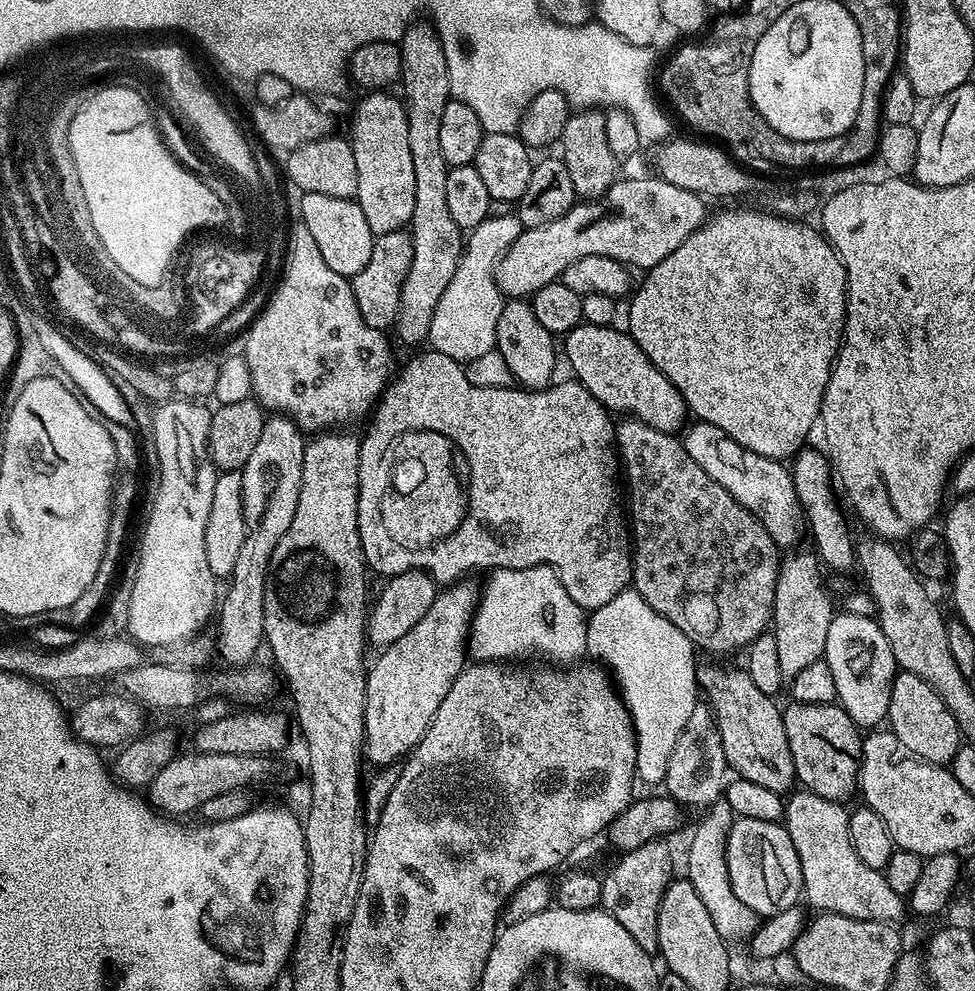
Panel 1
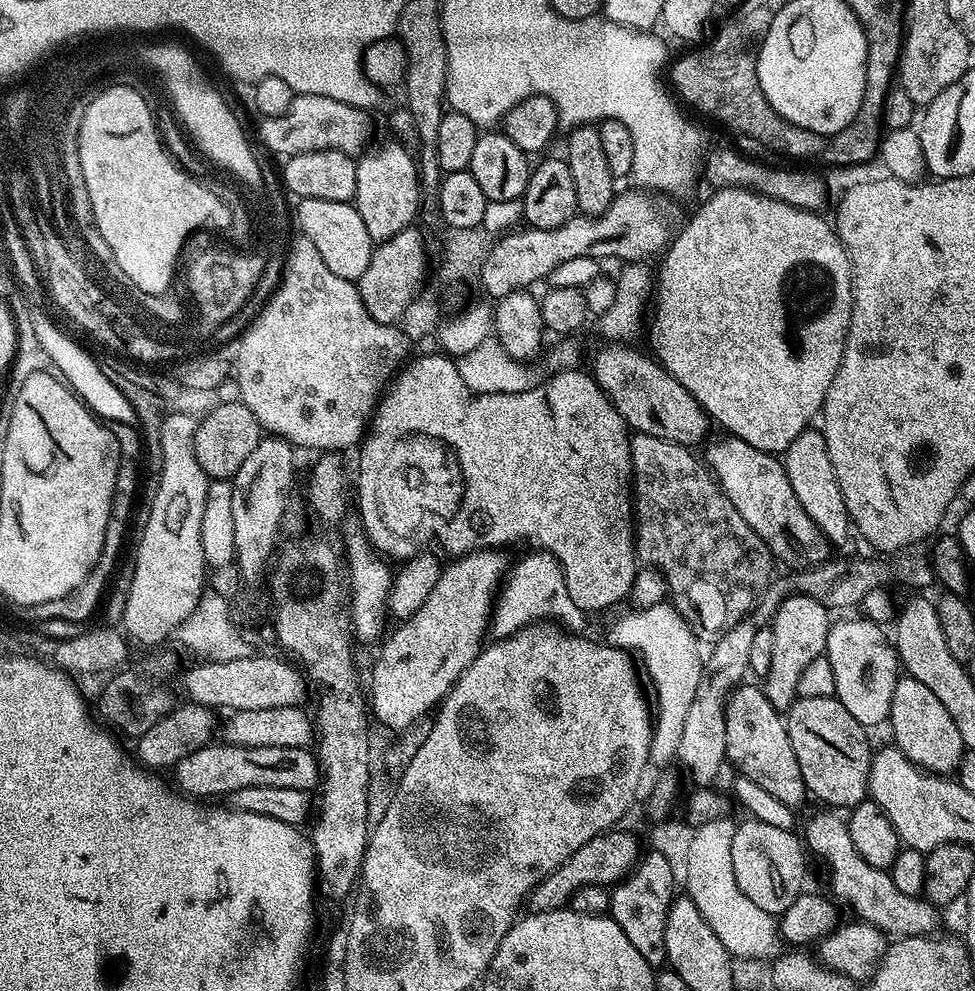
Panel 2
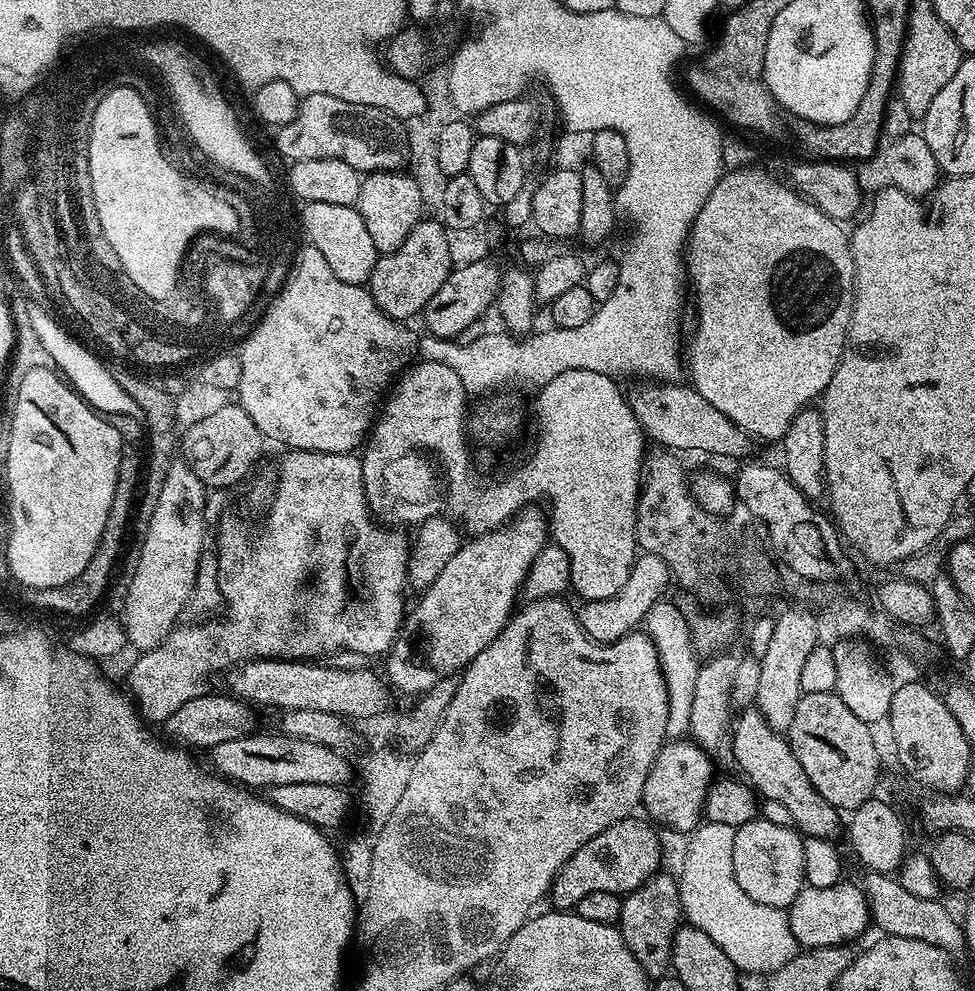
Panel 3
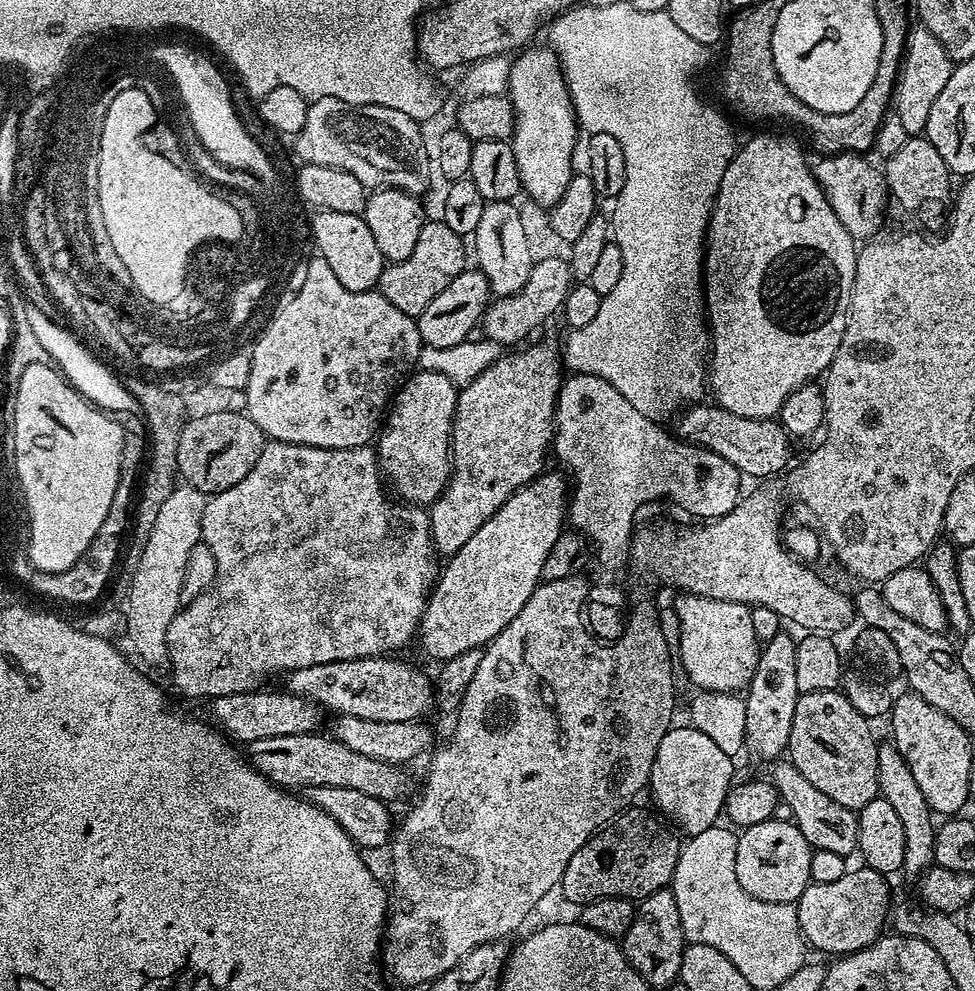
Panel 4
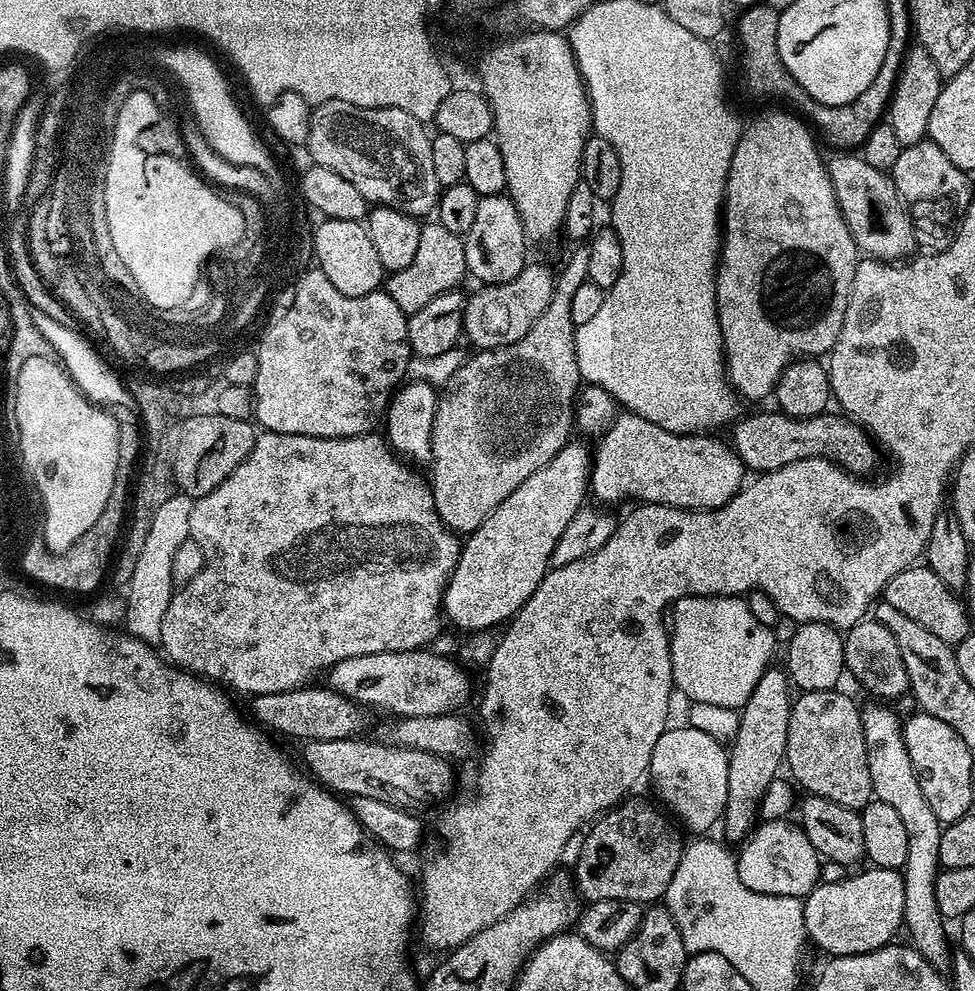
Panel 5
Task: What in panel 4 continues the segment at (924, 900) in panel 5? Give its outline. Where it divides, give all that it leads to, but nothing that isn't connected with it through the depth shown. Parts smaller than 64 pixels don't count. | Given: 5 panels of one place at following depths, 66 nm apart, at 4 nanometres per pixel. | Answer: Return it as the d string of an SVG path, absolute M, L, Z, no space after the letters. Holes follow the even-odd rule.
M891 743L879 745L878 754L878 786L879 795L898 813L902 822L902 831L906 834L906 858L902 869L903 875L919 878L924 871L933 867L934 842L936 841L937 821L934 819L932 807L922 798L922 790L918 790L918 782L914 782L914 774L910 774L910 766L902 758L902 754Z

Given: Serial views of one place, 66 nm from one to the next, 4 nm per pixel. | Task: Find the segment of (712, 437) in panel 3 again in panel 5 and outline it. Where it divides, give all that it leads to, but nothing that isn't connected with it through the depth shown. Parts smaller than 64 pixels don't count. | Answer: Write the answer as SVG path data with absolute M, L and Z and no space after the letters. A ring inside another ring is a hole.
M771 410L770 413L754 414L752 416L745 415L742 419L735 421L731 427L732 436L730 435L730 443L738 454L744 466L756 474L767 474L776 469L780 469L790 462L802 461L808 457L822 457L830 460L855 476L871 475L879 462L879 447L871 433L867 429L861 427L855 420L849 419L843 413L834 410L825 410L818 415L811 416L808 419L798 419L794 416L787 416L778 410Z

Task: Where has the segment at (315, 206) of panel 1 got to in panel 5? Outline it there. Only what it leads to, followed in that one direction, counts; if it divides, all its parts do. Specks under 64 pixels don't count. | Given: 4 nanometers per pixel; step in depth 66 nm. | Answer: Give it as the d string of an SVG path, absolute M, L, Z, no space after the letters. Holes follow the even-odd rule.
M321 219L315 225L315 245L317 258L315 263L319 271L334 282L337 290L347 296L365 296L377 291L385 283L386 273L382 262L378 262L378 253L374 251L374 242L370 242L367 227L359 220Z

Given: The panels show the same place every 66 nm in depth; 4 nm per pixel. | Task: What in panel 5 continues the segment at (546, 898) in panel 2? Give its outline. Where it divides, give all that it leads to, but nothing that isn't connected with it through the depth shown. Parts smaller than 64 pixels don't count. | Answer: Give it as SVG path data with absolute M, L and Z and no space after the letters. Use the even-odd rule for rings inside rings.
M625 799L603 813L587 829L588 837L576 856L574 871L577 893L585 901L618 898L652 906L664 900L686 844L680 841L675 826L654 805L632 799Z

